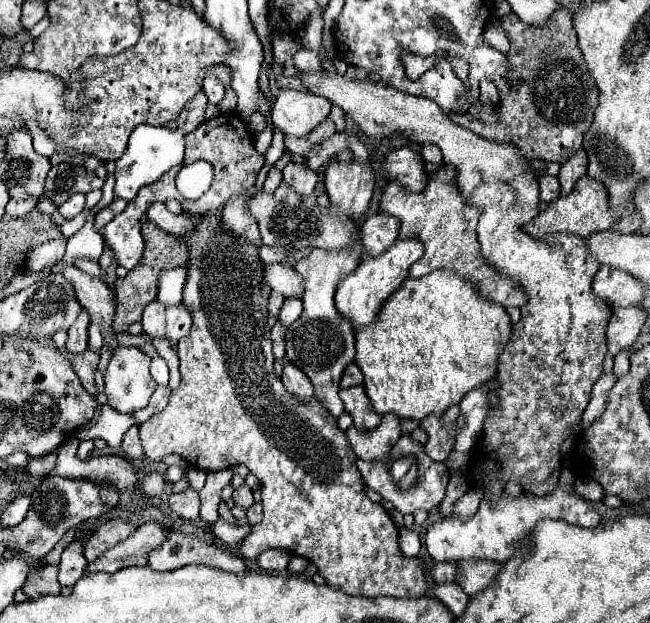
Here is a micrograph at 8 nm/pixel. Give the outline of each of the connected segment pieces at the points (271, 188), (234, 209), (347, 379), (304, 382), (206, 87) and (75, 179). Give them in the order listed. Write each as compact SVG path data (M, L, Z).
M275 166L269 170L269 176L267 176L267 180L265 180L265 190L267 192L275 192L275 188L281 184L281 180L283 180L283 176L281 176L281 170L277 170Z
M247 194L231 196L231 200L223 208L223 226L239 236L245 236L253 244L261 244L257 220L253 220L253 216L249 214L247 202L249 202Z
M349 364L343 372L341 388L351 388L351 386L357 386L357 384L363 384L363 374L355 364Z
M285 364L283 374L281 374L281 380L283 380L283 386L287 388L287 392L291 392L293 396L297 396L297 398L301 398L301 400L313 398L313 384L311 384L309 378L307 378L299 368L295 368L293 364Z
M207 76L203 80L203 92L207 94L209 104L219 104L223 100L223 96L225 96L225 86L217 76Z
M59 164L49 170L45 180L45 198L49 198L55 206L61 206L65 200L69 200L69 196L77 192L87 194L91 190L101 190L103 184L105 180L93 172L87 172L83 166Z

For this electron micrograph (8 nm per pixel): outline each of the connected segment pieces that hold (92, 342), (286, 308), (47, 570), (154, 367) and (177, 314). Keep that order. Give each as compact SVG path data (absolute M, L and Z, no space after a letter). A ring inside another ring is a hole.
M91 322L89 326L89 350L93 352L99 352L103 346L103 336L101 336L101 330L99 330L99 322Z
M287 298L281 312L279 312L279 322L287 328L289 324L293 324L301 314L301 300L297 298Z
M43 566L29 574L21 588L27 596L27 600L37 600L47 594L59 594L61 584L57 582L57 566Z
M153 356L151 358L151 376L157 384L161 386L167 386L167 380L169 380L169 370L167 370L167 364L161 356Z
M169 306L167 308L167 340L177 342L179 338L187 336L191 330L191 312L183 306Z

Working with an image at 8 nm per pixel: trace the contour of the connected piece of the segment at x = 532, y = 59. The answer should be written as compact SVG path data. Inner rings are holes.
M565 8L557 10L543 30L525 26L515 14L505 16L501 26L511 40L511 48L505 52L509 60L509 92L505 96L505 108L497 110L499 122L485 124L459 112L449 114L449 118L477 136L501 144L513 144L527 160L563 164L581 148L583 134L589 130L593 112L599 104L599 90L577 44L571 12Z

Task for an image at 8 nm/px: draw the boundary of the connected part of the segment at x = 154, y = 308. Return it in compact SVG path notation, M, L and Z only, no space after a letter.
M157 300L145 306L143 310L143 330L151 338L163 338L165 336L165 306Z

